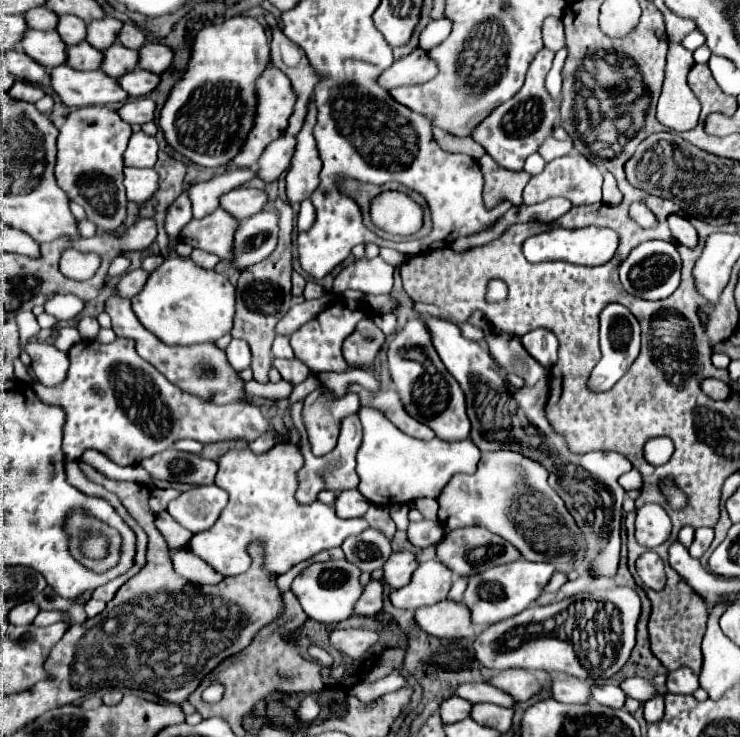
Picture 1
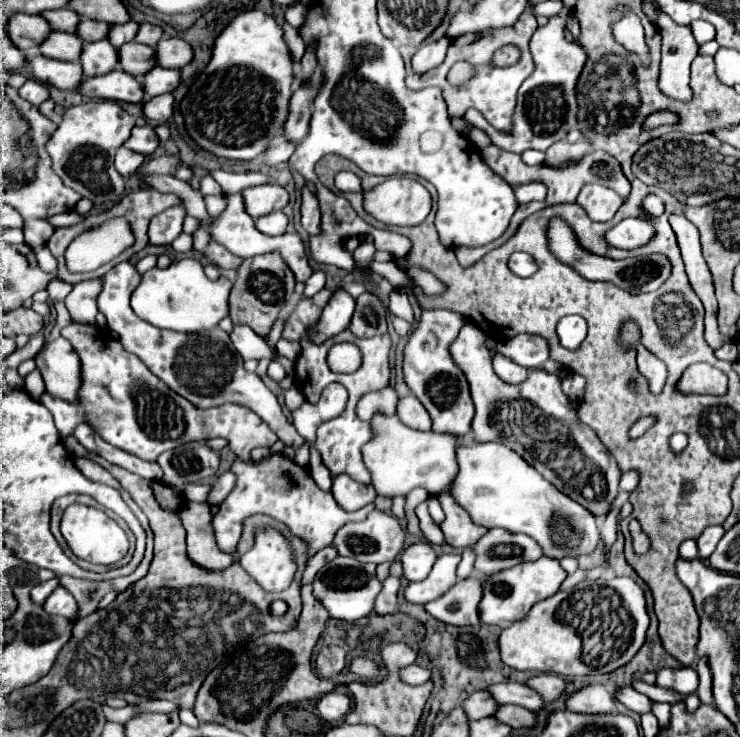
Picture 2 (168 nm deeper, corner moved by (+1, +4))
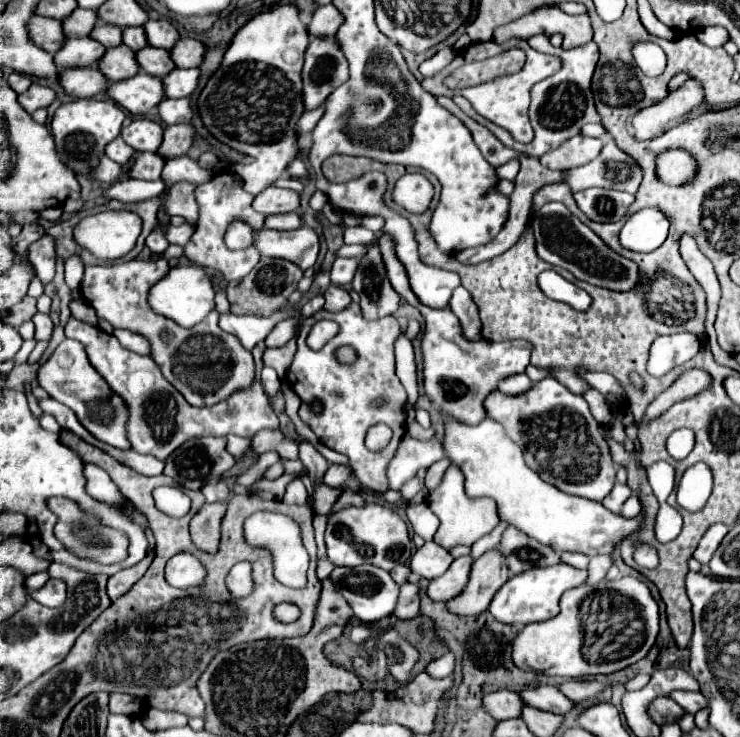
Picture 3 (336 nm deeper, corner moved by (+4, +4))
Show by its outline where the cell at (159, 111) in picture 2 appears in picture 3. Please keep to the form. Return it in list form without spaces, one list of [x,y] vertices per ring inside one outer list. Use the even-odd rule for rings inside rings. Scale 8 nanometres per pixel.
[[[163,99],[159,105],[157,105],[157,111],[161,115],[161,119],[167,123],[167,125],[173,125],[173,123],[189,123],[191,121],[191,105],[189,105],[189,99]]]

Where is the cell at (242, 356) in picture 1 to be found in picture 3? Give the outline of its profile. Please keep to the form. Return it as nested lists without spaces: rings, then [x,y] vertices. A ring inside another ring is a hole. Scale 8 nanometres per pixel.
[[[295,306],[286,312],[277,311],[271,315],[271,317],[257,318],[254,315],[233,315],[233,313],[227,313],[227,315],[221,315],[219,319],[219,327],[223,331],[227,331],[231,335],[236,336],[241,344],[247,350],[252,350],[256,345],[257,340],[263,341],[269,331],[281,320],[289,318],[296,313]]]

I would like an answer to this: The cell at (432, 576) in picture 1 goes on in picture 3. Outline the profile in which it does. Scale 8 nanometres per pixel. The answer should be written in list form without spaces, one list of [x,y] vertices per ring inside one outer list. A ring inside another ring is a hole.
[[[469,555],[455,559],[443,575],[431,579],[431,583],[427,587],[427,597],[433,601],[447,601],[447,599],[455,597],[469,579],[471,563],[473,563],[473,559]]]

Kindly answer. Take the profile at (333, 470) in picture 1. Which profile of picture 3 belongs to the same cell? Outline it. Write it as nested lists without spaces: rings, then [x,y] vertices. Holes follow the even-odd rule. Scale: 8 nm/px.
[[[351,303],[341,313],[319,311],[313,317],[305,319],[301,325],[301,333],[297,337],[297,353],[289,367],[287,381],[291,379],[293,391],[301,397],[299,417],[311,427],[311,431],[321,439],[329,449],[343,453],[349,457],[351,469],[357,473],[360,482],[374,492],[384,492],[388,489],[385,477],[385,467],[397,451],[397,445],[405,433],[405,419],[401,415],[401,405],[407,401],[407,393],[401,381],[395,375],[395,355],[393,345],[399,335],[399,323],[395,317],[383,317],[379,321],[365,321],[361,317],[361,309],[357,303]],[[329,319],[339,325],[339,333],[319,351],[309,349],[305,343],[309,329],[313,323]],[[339,345],[351,345],[357,351],[357,361],[353,365],[341,365],[335,361],[333,351]],[[373,399],[385,399],[383,407],[371,407]],[[313,401],[321,403],[321,411],[313,411]],[[385,423],[393,429],[393,437],[383,451],[369,451],[365,447],[365,433],[369,427]]]

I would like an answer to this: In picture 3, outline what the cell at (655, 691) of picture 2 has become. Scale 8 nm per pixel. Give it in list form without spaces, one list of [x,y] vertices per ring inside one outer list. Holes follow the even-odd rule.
[[[673,691],[669,695],[675,703],[679,703],[685,711],[689,713],[697,713],[699,709],[703,709],[707,705],[705,697],[701,693],[687,693],[687,691]]]

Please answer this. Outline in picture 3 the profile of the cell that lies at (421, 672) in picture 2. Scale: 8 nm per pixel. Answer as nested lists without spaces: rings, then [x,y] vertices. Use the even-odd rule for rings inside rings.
[[[445,653],[441,659],[431,661],[431,663],[425,667],[425,673],[431,675],[431,677],[447,677],[447,675],[451,675],[453,667],[455,667],[455,657],[453,657],[453,653]]]

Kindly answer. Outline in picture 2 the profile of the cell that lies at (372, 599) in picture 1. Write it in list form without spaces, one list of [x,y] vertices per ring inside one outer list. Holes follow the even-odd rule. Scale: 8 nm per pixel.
[[[388,577],[384,581],[384,587],[376,599],[374,611],[378,615],[390,615],[398,611],[398,589],[400,589],[400,579],[398,577]]]

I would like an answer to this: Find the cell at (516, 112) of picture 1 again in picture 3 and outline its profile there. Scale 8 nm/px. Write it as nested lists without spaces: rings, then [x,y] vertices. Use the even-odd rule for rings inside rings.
[[[533,35],[531,39],[527,39],[527,43],[535,49],[535,51],[543,51],[547,55],[557,55],[561,59],[561,69],[535,83],[535,87],[531,87],[531,105],[529,105],[529,121],[531,121],[531,127],[535,131],[535,137],[531,143],[517,143],[511,139],[511,135],[507,135],[505,129],[497,127],[497,125],[491,125],[491,121],[487,121],[485,117],[481,117],[473,107],[471,103],[465,99],[465,97],[453,97],[453,101],[471,117],[475,119],[477,123],[481,123],[483,127],[487,127],[505,147],[509,149],[515,149],[523,155],[529,155],[529,157],[541,157],[545,155],[547,151],[559,147],[565,139],[573,137],[579,133],[581,125],[585,123],[599,123],[599,115],[595,111],[595,103],[593,103],[593,93],[591,93],[591,75],[593,75],[593,69],[597,65],[597,59],[599,59],[599,49],[593,41],[589,41],[587,45],[581,45],[581,47],[575,47],[575,49],[563,49],[563,47],[553,47],[549,43],[549,37],[547,35]]]

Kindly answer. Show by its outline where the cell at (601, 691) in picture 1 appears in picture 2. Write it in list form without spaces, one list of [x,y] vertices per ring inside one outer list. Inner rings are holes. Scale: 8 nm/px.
[[[624,687],[624,689],[620,689],[616,697],[618,697],[620,703],[624,703],[628,709],[632,709],[632,711],[636,711],[636,713],[640,713],[640,715],[652,711],[652,701],[646,699],[646,695],[634,691],[632,687]]]

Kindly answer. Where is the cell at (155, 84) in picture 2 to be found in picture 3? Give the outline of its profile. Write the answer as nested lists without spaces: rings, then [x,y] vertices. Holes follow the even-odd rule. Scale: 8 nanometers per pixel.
[[[175,69],[163,77],[163,91],[165,97],[189,97],[197,87],[199,69]]]

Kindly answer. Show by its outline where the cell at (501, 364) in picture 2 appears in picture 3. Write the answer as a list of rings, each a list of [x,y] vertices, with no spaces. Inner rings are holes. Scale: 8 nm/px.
[[[519,373],[519,375],[513,375],[513,377],[499,381],[499,391],[507,393],[507,395],[519,395],[519,393],[527,391],[529,387],[531,387],[531,381],[525,373]]]

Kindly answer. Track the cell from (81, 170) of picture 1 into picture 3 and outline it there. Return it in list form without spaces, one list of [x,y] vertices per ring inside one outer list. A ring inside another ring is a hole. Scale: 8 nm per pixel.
[[[75,99],[69,103],[63,103],[51,121],[51,133],[55,137],[55,151],[75,175],[95,179],[95,167],[99,165],[99,159],[105,155],[107,143],[111,143],[115,137],[119,137],[123,127],[125,113],[113,103],[113,101],[101,101],[101,99]]]

